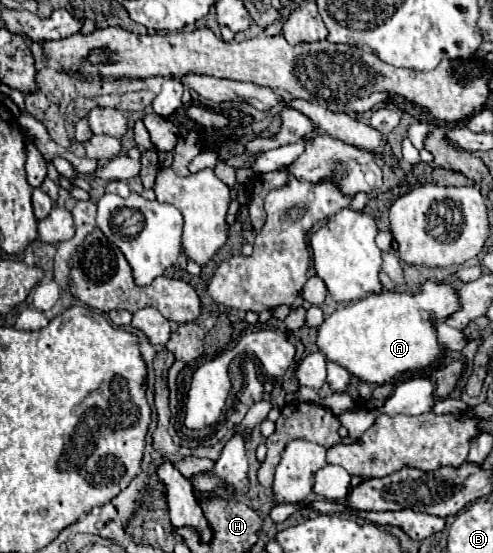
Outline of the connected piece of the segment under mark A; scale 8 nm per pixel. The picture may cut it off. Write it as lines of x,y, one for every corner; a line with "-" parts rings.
424,281
414,293
400,293
400,291
382,291
378,295
368,295
360,301
348,303
340,309
336,309
334,315
326,317
326,321
318,327
318,341
316,345
320,351
334,363
346,367
352,375
366,383
388,383
398,373
404,371
416,371
416,369
428,369
438,367
442,359
442,343
436,335
438,321
446,321
450,315
460,311
460,295
458,289
450,281

